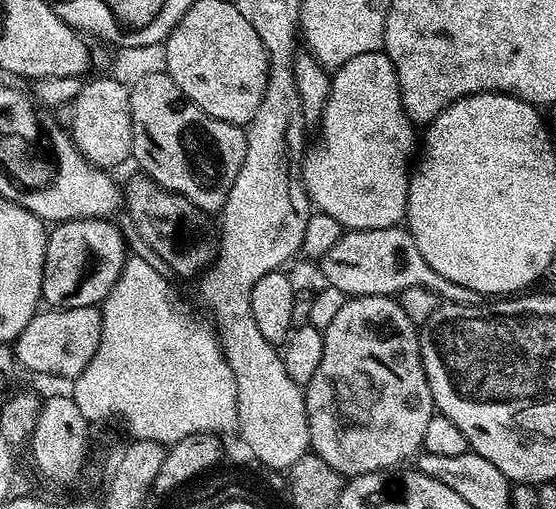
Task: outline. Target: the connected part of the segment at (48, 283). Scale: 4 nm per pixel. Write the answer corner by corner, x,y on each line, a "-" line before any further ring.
72,219
58,223
48,232
45,241
45,264
41,282
41,298
50,308
97,307
104,303
107,293
119,281
119,273
127,258
125,239
109,219

